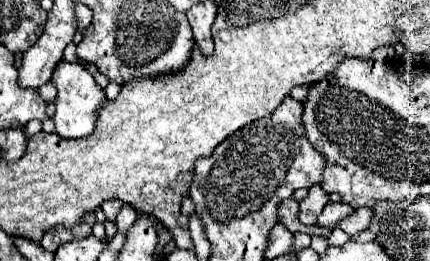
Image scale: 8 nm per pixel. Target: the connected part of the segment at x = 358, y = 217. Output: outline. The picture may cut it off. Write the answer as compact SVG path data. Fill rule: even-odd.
M356 208L354 214L348 216L348 218L344 218L338 226L340 226L346 234L354 236L354 234L358 234L358 232L362 232L362 230L368 228L368 224L372 222L372 216L374 216L374 210L372 210L372 208Z

